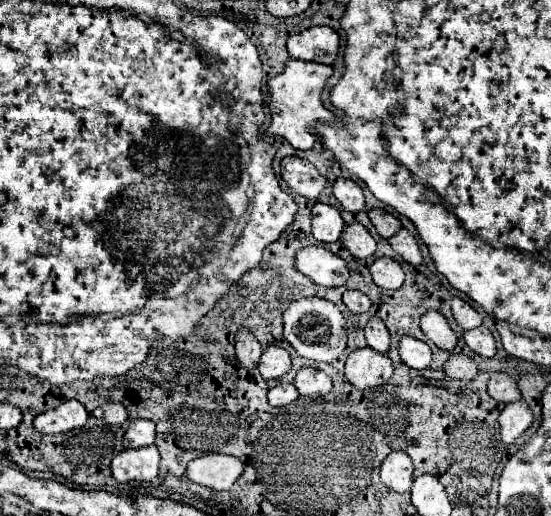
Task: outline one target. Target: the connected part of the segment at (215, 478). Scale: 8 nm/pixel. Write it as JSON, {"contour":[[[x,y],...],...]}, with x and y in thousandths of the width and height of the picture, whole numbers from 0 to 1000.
{"contour":[[[377,880],[367,888],[356,888],[341,899],[338,922],[367,942],[377,942],[385,950],[417,950],[421,938],[439,922],[443,895],[428,884],[407,884],[407,880]]]}

